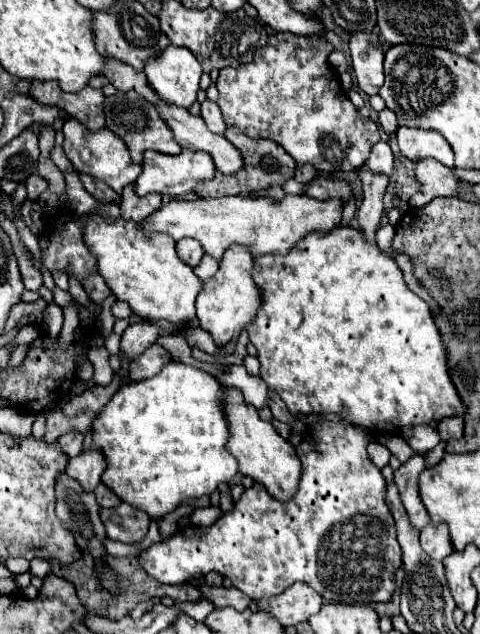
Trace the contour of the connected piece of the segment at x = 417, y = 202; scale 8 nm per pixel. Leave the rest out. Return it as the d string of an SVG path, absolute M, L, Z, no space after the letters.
M422 160L416 164L416 178L422 184L420 192L414 194L408 202L410 206L424 206L434 198L452 198L458 196L460 180L452 168L446 168L438 160Z

